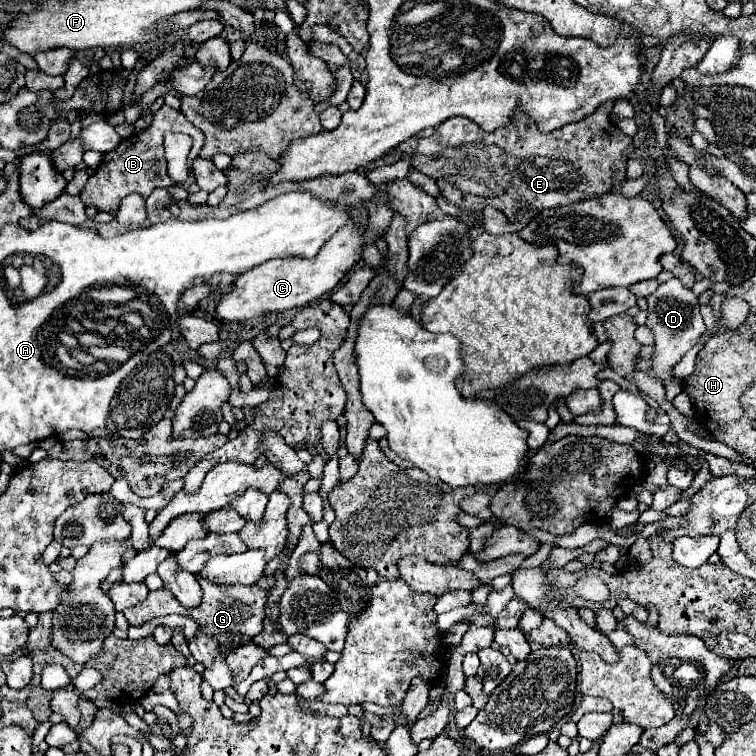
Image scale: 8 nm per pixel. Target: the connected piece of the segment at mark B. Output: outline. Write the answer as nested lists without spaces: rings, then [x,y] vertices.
[[[162,105],[154,113],[154,121],[148,129],[134,133],[132,137],[124,139],[116,149],[108,151],[102,159],[102,165],[96,169],[96,173],[88,179],[84,185],[80,197],[86,205],[96,205],[100,211],[110,211],[116,213],[120,207],[120,201],[130,195],[130,193],[140,193],[142,197],[148,197],[156,187],[170,187],[174,181],[166,173],[166,157],[164,157],[164,133],[166,131],[180,131],[180,133],[190,133],[194,139],[192,151],[190,151],[190,161],[198,157],[202,145],[204,145],[204,135],[194,129],[194,125],[182,115],[182,111],[176,111],[168,105]]]

